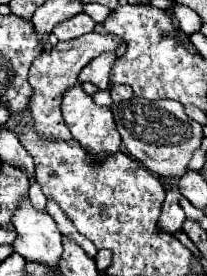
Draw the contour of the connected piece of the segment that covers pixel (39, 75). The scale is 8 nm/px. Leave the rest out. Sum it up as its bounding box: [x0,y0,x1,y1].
[29,34,119,140]

